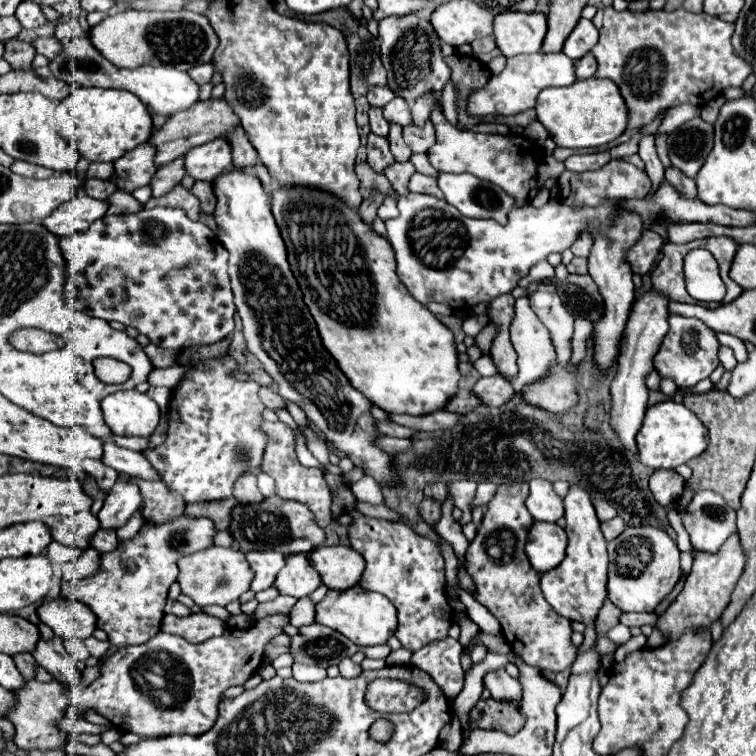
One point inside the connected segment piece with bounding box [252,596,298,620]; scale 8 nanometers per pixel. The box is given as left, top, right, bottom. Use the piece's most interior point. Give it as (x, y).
(283, 603)

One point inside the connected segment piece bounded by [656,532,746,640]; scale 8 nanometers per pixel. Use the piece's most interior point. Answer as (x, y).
(713, 577)

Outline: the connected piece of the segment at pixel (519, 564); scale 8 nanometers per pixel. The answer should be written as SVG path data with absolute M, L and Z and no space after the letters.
M500 484L488 502L476 538L466 552L468 572L476 584L476 600L484 604L500 622L502 636L526 664L542 672L562 672L576 660L570 620L560 616L540 592L540 574L530 566L524 544L534 522L524 506L528 484Z

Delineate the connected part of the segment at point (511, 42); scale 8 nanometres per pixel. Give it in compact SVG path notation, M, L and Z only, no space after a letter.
M540 10L530 14L504 12L494 18L494 38L506 58L538 52L546 30L546 16Z

